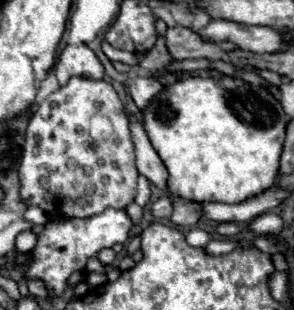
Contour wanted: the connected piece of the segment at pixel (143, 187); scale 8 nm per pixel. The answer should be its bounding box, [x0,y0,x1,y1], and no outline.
[134,176,150,206]

